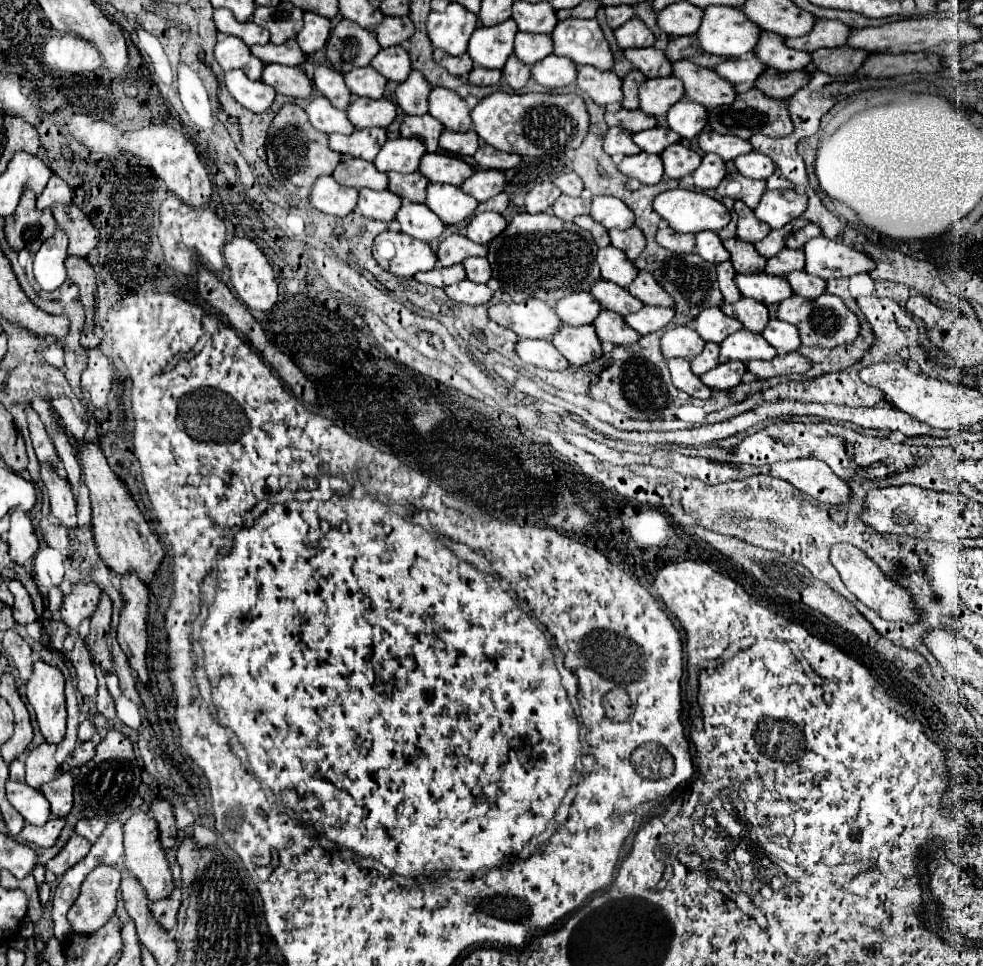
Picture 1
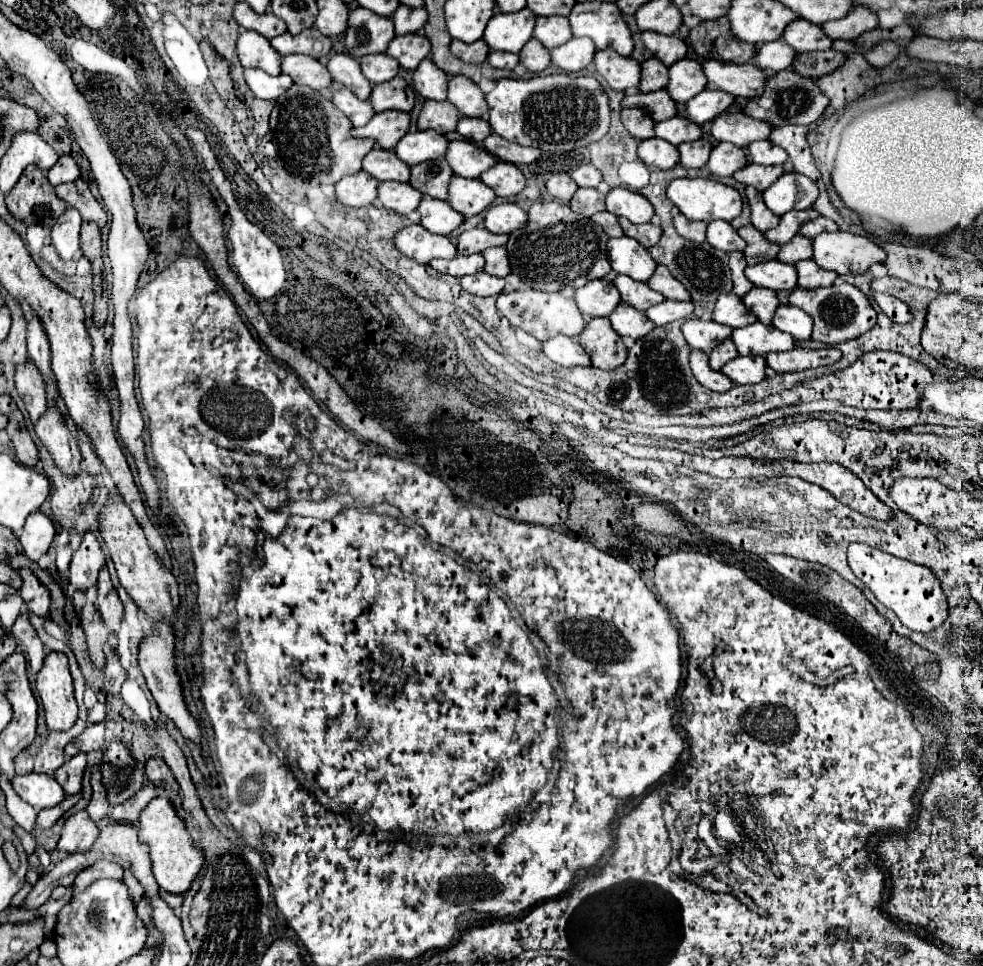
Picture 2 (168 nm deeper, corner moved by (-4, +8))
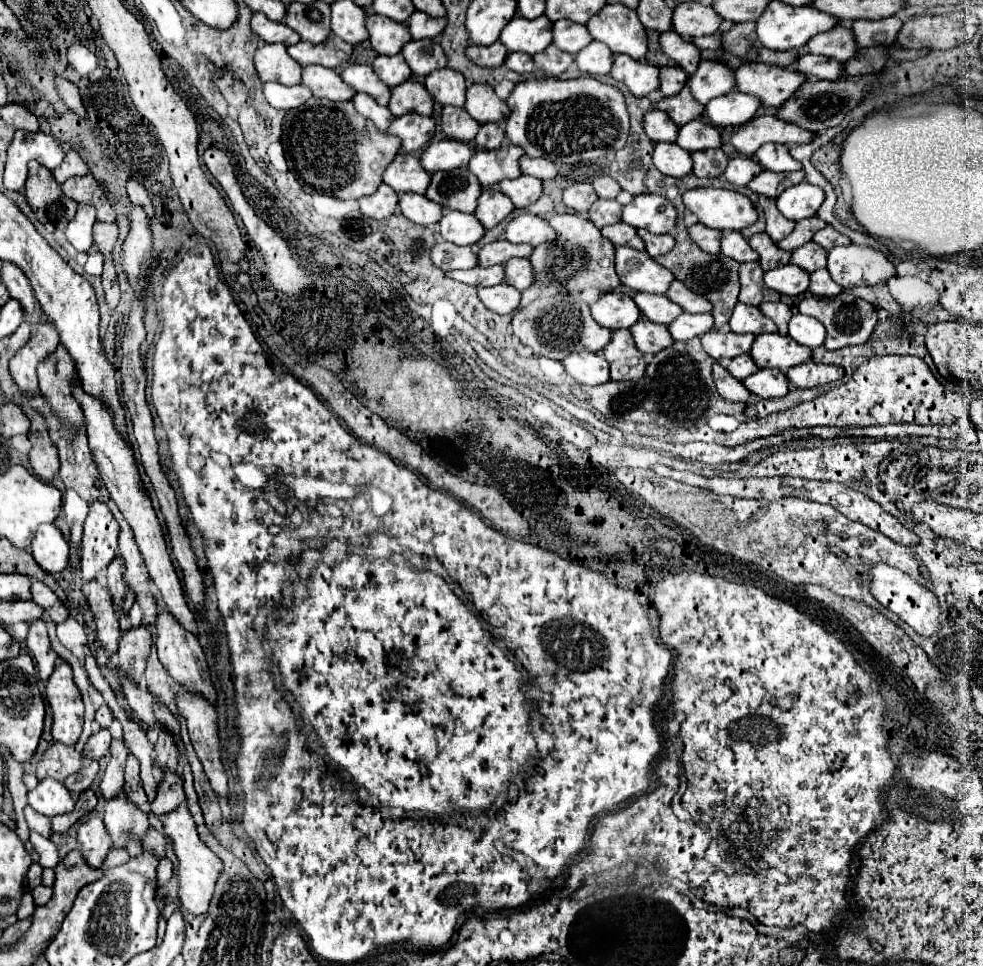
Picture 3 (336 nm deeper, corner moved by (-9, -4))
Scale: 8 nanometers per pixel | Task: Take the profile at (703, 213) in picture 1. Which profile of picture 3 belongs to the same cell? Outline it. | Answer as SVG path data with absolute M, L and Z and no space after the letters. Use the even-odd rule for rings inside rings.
M693 188L683 194L683 204L701 224L715 230L743 230L757 220L751 200L723 188Z

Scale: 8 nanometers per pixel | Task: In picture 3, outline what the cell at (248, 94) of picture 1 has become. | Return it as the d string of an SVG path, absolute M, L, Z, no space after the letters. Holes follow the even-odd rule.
M265 82L263 94L265 94L267 102L273 108L279 108L279 110L297 108L311 98L311 90L301 86L301 84L299 86L283 86L283 84L277 84L277 82Z

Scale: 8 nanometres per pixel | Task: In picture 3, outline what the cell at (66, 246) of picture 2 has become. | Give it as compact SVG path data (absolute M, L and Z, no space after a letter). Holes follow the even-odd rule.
M81 204L75 218L67 224L65 236L75 250L87 252L91 248L91 226L95 224L95 208Z

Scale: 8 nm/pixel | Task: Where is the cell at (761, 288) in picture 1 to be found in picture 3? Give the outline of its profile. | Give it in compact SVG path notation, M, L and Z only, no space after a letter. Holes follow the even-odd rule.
M787 264L787 266L779 266L775 270L765 272L763 282L767 288L771 288L779 294L797 296L797 294L803 294L807 290L809 274L805 270L801 270L799 266Z

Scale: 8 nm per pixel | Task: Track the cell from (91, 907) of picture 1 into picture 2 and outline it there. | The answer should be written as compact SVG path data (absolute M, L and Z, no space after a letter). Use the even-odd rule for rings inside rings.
M98 860L76 876L74 894L80 894L82 890L86 890L86 886L90 886L90 882L94 882L98 878L122 878L122 876L124 876L124 868L122 868L120 862Z

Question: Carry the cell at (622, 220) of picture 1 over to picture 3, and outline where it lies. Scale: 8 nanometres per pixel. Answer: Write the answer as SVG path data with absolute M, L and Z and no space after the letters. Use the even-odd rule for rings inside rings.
M639 194L635 196L627 206L623 206L623 222L627 222L633 228L643 228L649 230L651 234L667 234L675 226L675 208L661 196L655 194Z

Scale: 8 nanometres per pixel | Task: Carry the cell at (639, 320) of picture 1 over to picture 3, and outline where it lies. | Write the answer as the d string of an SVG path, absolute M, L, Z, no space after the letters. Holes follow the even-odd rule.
M683 312L667 328L669 328L669 334L673 336L673 340L683 340L685 342L689 338L695 338L695 336L701 336L701 334L709 332L713 328L713 316L711 314Z

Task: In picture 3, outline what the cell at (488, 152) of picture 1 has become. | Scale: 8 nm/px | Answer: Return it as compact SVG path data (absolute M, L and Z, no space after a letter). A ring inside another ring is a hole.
M523 156L523 158L519 158L519 168L521 168L521 174L529 174L539 180L551 180L557 174L557 168L545 158Z

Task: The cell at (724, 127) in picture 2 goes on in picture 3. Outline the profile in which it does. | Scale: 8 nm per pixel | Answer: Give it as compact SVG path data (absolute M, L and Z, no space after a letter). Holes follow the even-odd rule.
M757 116L751 118L747 124L743 124L733 136L731 136L731 146L743 154L743 156L753 156L763 144L773 142L773 144L805 144L813 138L811 132L779 122L775 116Z

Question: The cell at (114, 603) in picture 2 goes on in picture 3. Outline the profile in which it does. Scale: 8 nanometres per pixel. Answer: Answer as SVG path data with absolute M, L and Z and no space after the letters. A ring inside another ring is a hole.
M111 574L109 576L109 592L111 592L111 598L113 598L113 606L115 606L115 612L117 614L127 614L133 606L133 592L125 586L123 582L123 576L121 574Z

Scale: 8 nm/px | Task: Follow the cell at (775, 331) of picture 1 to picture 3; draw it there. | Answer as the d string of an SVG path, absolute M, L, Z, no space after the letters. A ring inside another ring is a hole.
M793 314L791 320L789 320L789 336L807 346L807 348L817 348L823 344L825 340L825 328L819 320L811 318L811 316L805 316L805 314Z

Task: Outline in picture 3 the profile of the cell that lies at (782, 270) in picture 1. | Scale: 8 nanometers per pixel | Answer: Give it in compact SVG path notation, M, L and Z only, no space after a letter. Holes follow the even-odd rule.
M807 242L805 246L799 246L793 250L793 256L791 256L791 264L803 268L805 272L813 272L813 270L819 270L819 268L825 268L827 264L827 252L815 244L815 242Z

